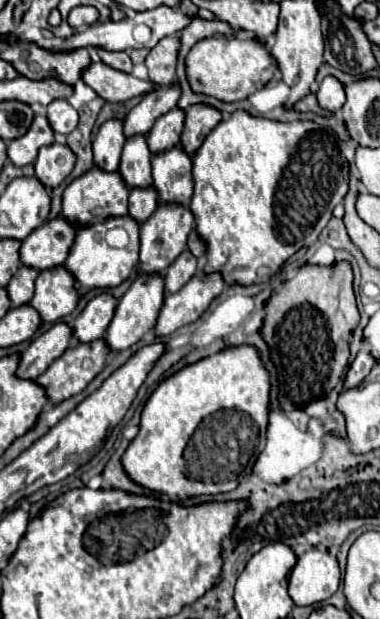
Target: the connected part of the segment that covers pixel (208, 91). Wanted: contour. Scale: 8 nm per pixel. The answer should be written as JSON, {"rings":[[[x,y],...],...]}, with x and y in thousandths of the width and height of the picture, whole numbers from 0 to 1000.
{"rings":[[[661,53],[634,60],[539,60],[518,66],[492,89],[492,124],[503,144],[582,163],[629,163],[655,157],[708,134],[729,115],[734,105],[724,105],[724,92],[713,92],[708,69],[661,60]]]}

